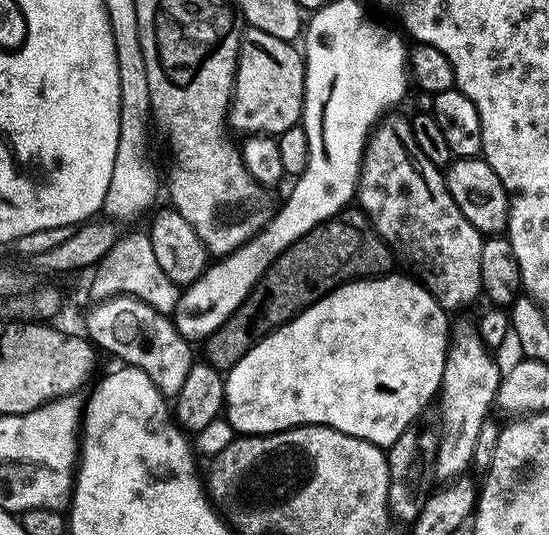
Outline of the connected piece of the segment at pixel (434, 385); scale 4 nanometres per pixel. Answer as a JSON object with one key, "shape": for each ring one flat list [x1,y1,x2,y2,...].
{"shape":[[389,272,383,276,361,278,336,287,329,294,319,298,312,305,288,319,282,326,276,327,271,334,264,335,251,346,237,362,227,371,224,379,224,405,226,417,235,431,241,435,277,434,280,430,292,430,296,426,329,426,343,434,372,442,378,447,389,448,404,432,413,425,415,418,424,410,428,401,437,397,440,381,444,379,444,361,448,358,450,337,448,338,448,318,443,306,435,296,427,290,423,282,415,277,403,278,397,272]]}

